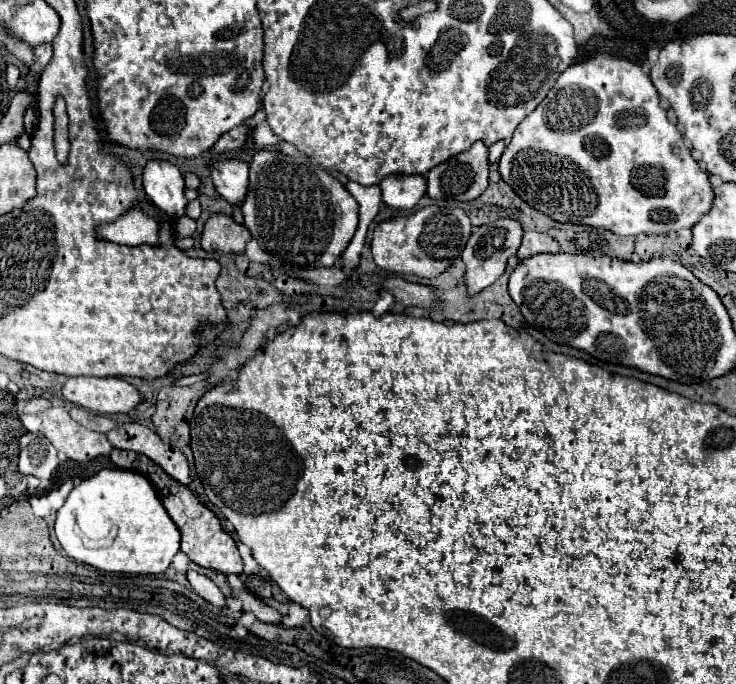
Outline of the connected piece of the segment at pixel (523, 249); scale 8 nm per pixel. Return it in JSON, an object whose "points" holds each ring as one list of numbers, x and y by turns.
{"points":[[525,232,517,256,527,258,533,254,541,254,541,252,559,252,557,240,549,238,547,234,541,234,541,232]]}

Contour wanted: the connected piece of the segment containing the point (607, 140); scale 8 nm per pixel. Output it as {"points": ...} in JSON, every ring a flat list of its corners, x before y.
{"points":[[599,54,599,56,595,56,587,62,573,64,561,74,561,78,557,78,553,90,549,90,549,94,545,96,545,102,541,102,541,106,537,106,513,132,513,138,507,144,507,148,505,148,505,152,499,160,499,172,501,172,501,178,529,206,533,206,539,212,551,216,553,220,605,228,605,230,611,230,619,236,637,236,641,232,661,234,661,232,677,232,679,228,691,228,711,208,711,202,713,202,713,190,711,190,711,184,709,184,709,176,693,160,691,150,683,142,683,134,677,130,675,124,671,124,667,120,667,110,661,108,659,94,657,94,655,86,651,84,651,78,647,74,643,74,643,70,637,64,633,64,629,60,623,60,623,58,609,56,609,54]]}

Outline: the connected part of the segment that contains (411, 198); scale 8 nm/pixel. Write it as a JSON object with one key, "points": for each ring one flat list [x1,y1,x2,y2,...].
{"points":[[421,174,387,176,379,186,383,192,383,202,395,210,411,210,427,190,427,182]]}

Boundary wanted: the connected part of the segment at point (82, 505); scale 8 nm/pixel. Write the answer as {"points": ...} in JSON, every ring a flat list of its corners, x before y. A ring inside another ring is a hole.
{"points":[[101,470,75,486,57,512,55,534,67,556,105,572,161,574,179,552,179,530,151,482,129,470]]}

